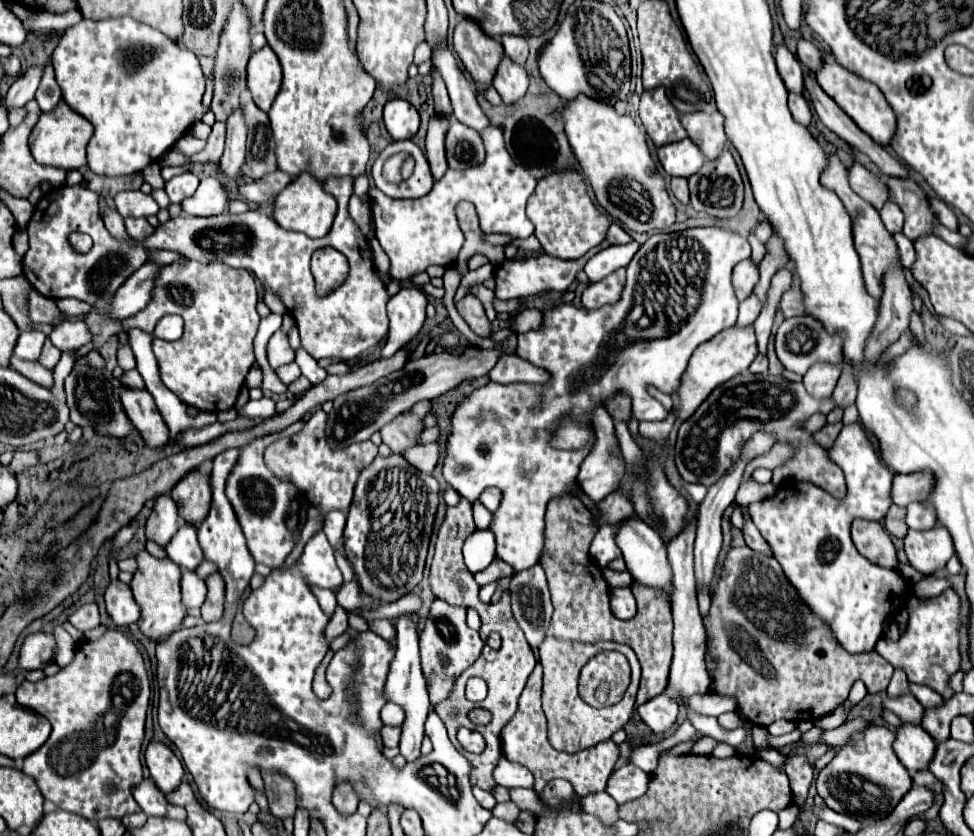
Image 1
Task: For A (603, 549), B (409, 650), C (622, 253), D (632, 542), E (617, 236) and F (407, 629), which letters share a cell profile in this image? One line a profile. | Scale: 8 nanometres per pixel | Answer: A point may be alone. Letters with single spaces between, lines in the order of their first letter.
A
B F
C
D
E

